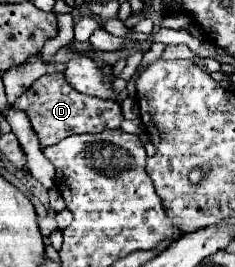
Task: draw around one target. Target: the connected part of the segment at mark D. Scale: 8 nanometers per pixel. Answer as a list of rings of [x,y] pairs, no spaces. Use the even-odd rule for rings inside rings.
[[[64,73],[42,75],[32,87],[32,91],[22,93],[16,101],[16,109],[24,109],[28,119],[40,139],[42,147],[54,145],[74,133],[100,133],[106,129],[118,129],[122,123],[122,109],[116,101],[104,101],[98,97],[82,95],[66,81]],[[24,105],[24,107],[22,107]]]

